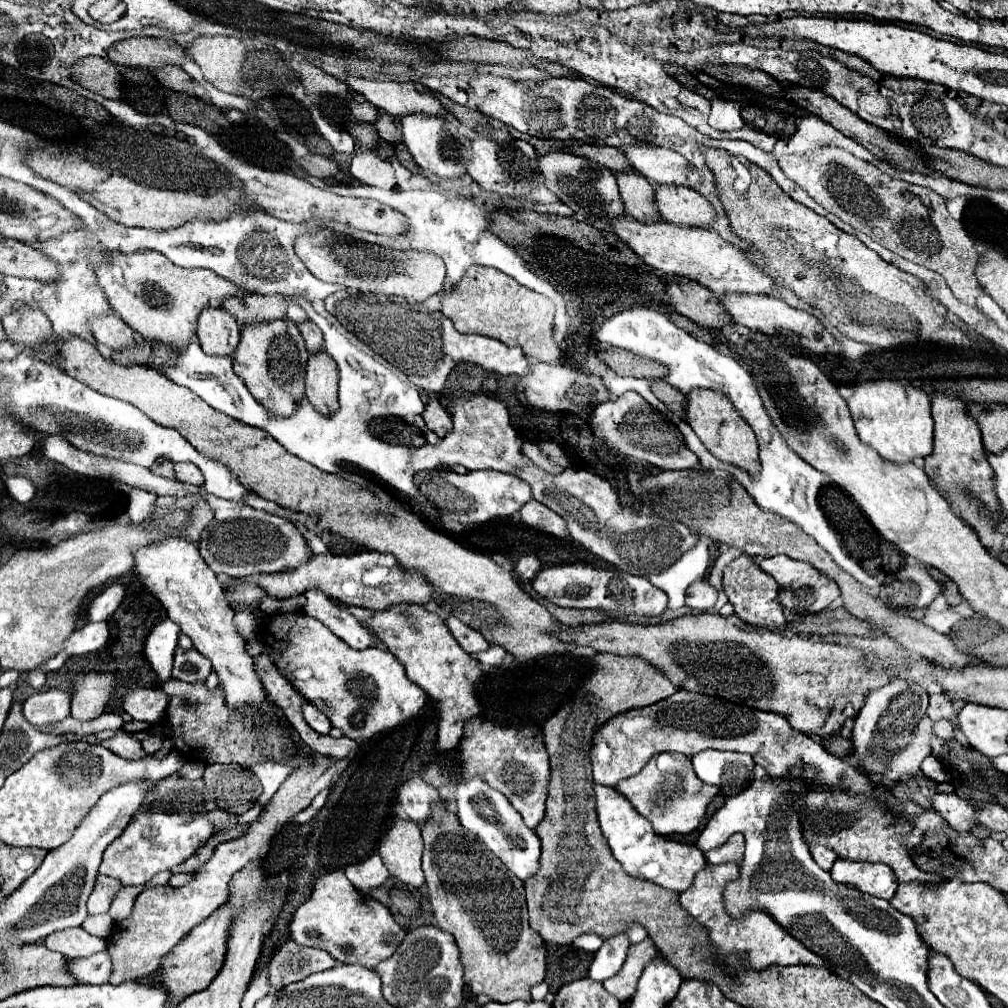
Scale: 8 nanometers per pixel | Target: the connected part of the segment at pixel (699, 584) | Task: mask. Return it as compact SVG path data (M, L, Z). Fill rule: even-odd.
M699 577L693 585L687 587L687 607L693 611L711 609L717 601L717 589L709 583L709 579Z

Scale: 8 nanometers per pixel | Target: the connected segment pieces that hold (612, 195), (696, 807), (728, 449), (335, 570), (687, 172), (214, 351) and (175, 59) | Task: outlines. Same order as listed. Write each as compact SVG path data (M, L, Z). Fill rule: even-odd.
M555 151L555 153L547 153L539 159L539 169L545 177L545 187L551 189L575 213L583 213L589 223L601 221L601 223L611 225L613 219L625 215L625 205L623 205L619 189L617 189L617 179L603 165L599 165L595 161L587 161L583 157L575 157L571 153Z
M661 753L653 755L651 761L637 775L623 779L617 785L617 791L629 799L629 803L637 809L637 813L641 813L645 819L651 821L655 833L667 837L695 831L705 819L707 805L711 803L711 799L717 795L719 789L695 777L689 757L679 753Z
M695 389L695 393L687 399L687 423L697 433L701 443L709 449L711 455L715 455L719 461L731 463L743 471L747 471L753 479L759 473L759 449L755 435L751 433L751 427L731 409L731 403L715 391L707 389Z
M359 551L351 555L313 555L309 561L301 563L299 567L285 569L281 573L259 573L243 579L245 583L259 585L265 595L273 599L287 599L291 595L307 593L309 589L319 589L325 595L339 599L347 605L359 605L371 611L385 609L393 603L429 603L431 601L431 585L423 581L421 575L411 575L405 573L393 555L381 555L381 553L371 553L371 551Z
M631 147L625 149L625 155L631 165L653 185L683 185L699 189L703 183L699 171L675 151L659 147Z
M203 309L199 315L197 339L203 353L213 357L229 357L239 345L241 329L225 309Z
M125 39L107 51L113 63L125 67L159 69L163 65L183 65L185 51L173 39Z

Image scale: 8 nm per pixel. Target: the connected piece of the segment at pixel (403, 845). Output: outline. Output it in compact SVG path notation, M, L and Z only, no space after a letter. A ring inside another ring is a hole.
M393 817L389 829L379 841L379 855L389 873L411 887L421 887L425 881L421 853L423 839L419 825L411 819Z

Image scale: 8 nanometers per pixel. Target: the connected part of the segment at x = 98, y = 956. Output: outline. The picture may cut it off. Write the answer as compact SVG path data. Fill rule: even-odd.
M107 951L93 953L89 957L67 961L67 971L77 979L77 983L109 983L111 977L111 957Z

